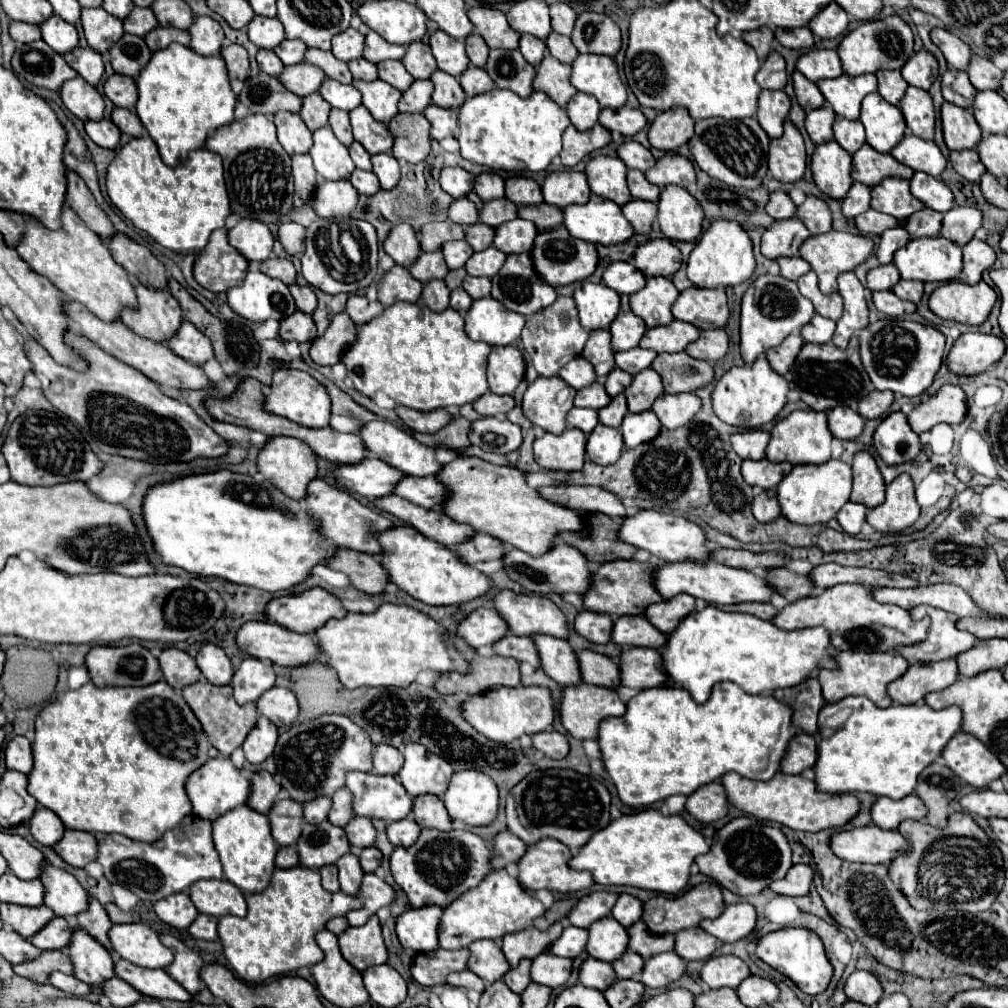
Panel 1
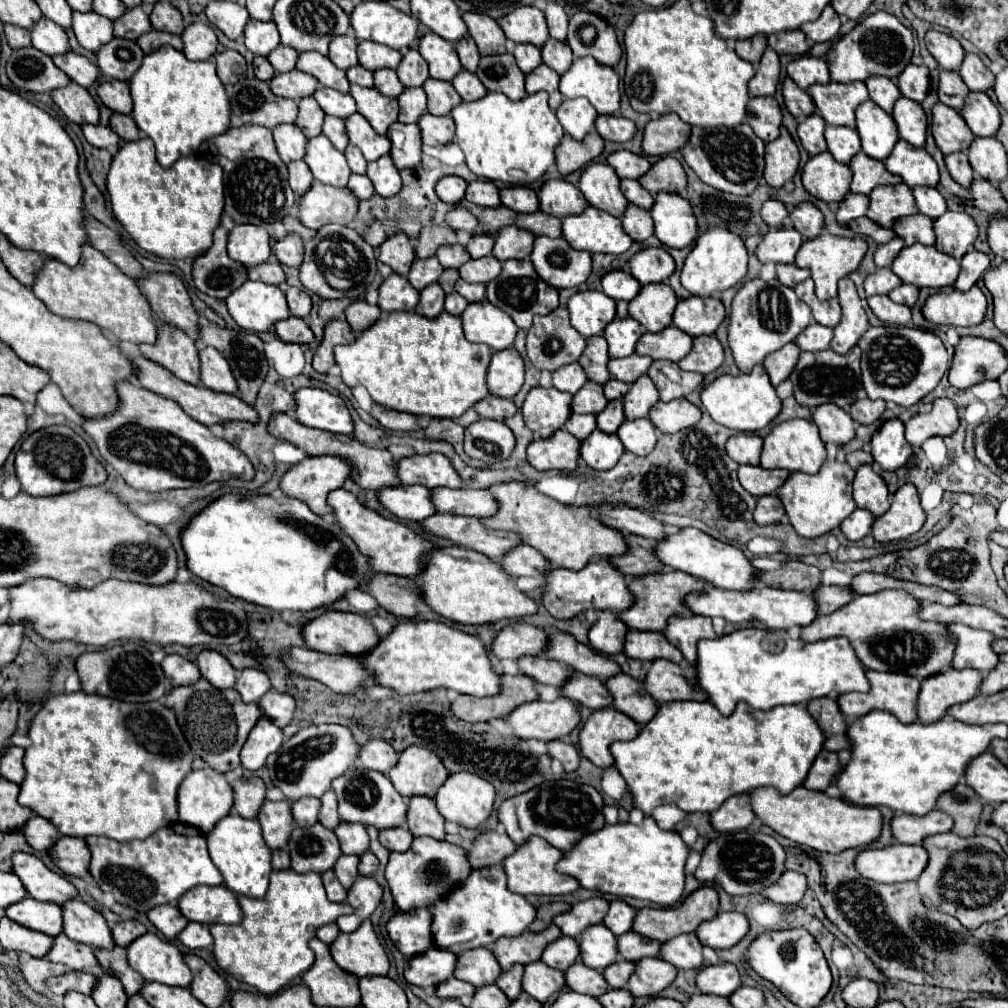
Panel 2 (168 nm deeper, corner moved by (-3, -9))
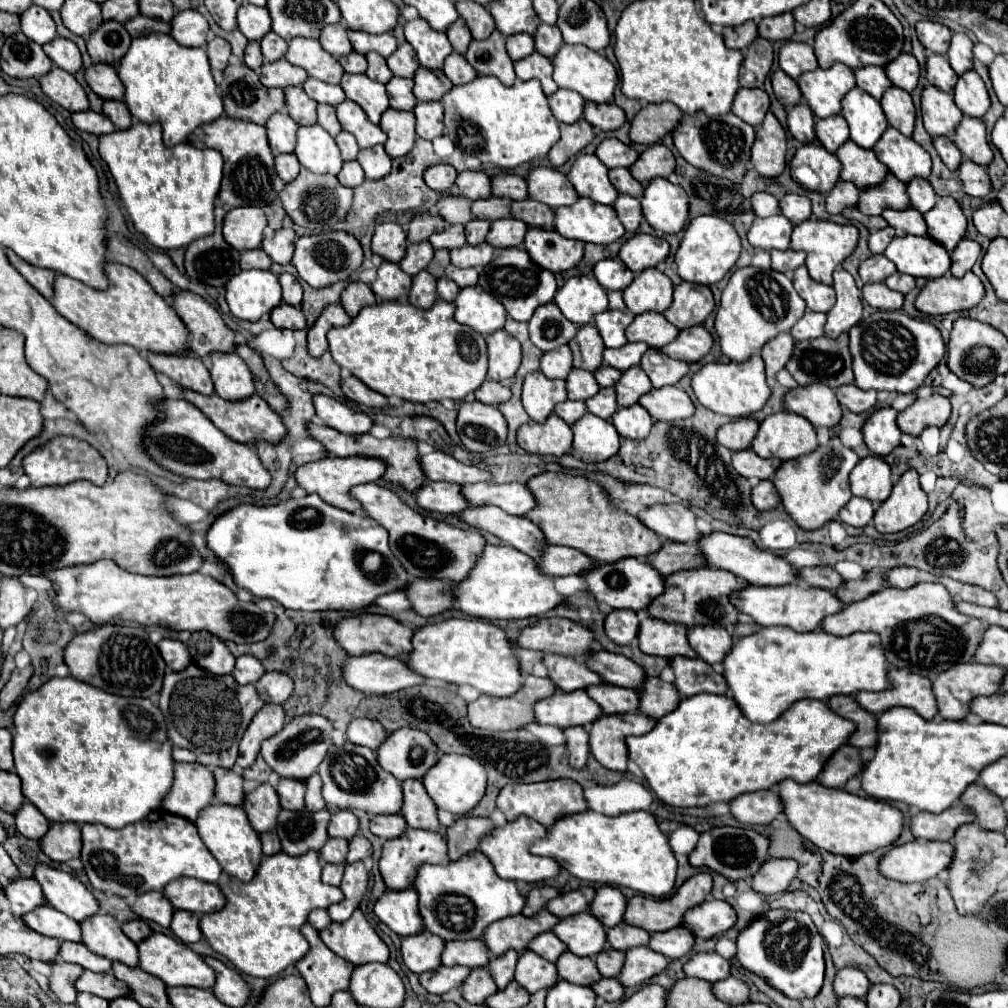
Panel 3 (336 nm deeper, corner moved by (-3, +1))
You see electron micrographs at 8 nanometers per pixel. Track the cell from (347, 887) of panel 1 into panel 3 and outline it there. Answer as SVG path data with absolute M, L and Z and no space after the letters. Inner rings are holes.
M330 838L320 852L320 856L332 864L346 864L346 854L348 854L348 840L344 838Z

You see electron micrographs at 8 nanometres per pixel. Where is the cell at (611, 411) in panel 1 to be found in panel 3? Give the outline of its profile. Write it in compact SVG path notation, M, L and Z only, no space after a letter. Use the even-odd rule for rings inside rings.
M600 388L600 392L592 398L586 400L590 414L600 416L604 420L610 420L614 416L614 412L618 410L618 402L616 402L616 390L614 388Z

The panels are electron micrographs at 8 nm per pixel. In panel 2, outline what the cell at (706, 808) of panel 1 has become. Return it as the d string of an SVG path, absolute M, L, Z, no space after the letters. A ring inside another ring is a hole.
M748 794L732 796L728 802L724 802L724 806L720 806L720 810L716 810L716 814L712 814L712 826L718 832L744 830L754 820L756 820L756 814L752 810Z

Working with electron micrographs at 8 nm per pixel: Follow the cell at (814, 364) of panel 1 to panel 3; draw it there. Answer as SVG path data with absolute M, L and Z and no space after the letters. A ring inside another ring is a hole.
M844 334L836 340L822 336L822 338L814 338L814 340L796 342L794 354L792 354L790 362L786 364L786 370L794 376L794 380L800 386L822 382L822 384L836 390L844 384L852 384L854 372L852 372L852 354L850 354L850 346L848 346L848 334Z

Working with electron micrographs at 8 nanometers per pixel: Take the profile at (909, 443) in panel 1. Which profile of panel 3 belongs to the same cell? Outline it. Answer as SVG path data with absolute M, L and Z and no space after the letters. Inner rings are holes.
M894 408L874 410L862 426L864 442L876 456L886 456L900 446L900 428L896 424L898 412Z

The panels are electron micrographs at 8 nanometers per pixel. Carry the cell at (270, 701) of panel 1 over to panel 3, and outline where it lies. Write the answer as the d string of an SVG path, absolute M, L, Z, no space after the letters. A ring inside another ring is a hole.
M266 672L256 682L256 690L264 698L264 702L282 706L292 696L294 684L292 684L292 678L282 672Z

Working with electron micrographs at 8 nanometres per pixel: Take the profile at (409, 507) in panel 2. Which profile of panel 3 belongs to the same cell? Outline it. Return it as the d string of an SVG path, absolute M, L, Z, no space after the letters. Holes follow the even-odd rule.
M426 480L416 492L416 502L426 512L438 514L456 514L466 510L470 504L460 494L460 484L450 482L434 482Z

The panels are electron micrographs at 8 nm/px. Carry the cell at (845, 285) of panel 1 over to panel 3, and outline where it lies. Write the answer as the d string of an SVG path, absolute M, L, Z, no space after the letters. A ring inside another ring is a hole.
M838 268L834 272L834 290L836 290L836 304L828 312L826 322L826 336L838 338L842 332L848 332L852 326L856 326L862 320L862 298L860 290L856 288L854 278L844 270Z

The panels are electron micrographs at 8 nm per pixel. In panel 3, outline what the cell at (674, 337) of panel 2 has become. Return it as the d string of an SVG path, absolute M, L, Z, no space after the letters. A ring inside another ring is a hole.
M646 312L636 316L636 320L626 330L628 342L646 342L654 350L664 348L678 334L680 330L674 324L668 324L668 320L664 320L664 316L656 312Z

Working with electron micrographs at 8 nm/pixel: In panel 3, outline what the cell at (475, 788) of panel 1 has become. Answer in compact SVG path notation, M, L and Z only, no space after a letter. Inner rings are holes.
M460 754L440 756L440 760L426 772L422 782L424 782L424 788L430 794L430 798L436 802L436 806L452 812L454 816L470 814L486 792L484 768L476 760L472 760L470 756L460 756Z

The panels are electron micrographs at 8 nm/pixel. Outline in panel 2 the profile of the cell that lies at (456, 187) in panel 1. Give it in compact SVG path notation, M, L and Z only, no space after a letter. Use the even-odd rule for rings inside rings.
M444 176L436 182L436 194L446 204L458 204L464 198L466 182L460 176Z

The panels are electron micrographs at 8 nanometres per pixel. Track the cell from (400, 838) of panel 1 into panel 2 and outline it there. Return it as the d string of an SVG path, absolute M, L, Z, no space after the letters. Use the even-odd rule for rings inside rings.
M400 826L400 828L388 828L388 830L380 830L378 834L380 842L390 850L390 852L404 852L408 850L408 846L412 844L412 834L408 834L408 828Z

